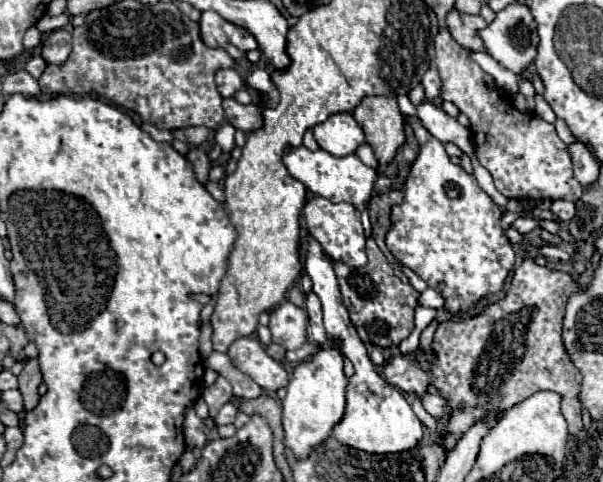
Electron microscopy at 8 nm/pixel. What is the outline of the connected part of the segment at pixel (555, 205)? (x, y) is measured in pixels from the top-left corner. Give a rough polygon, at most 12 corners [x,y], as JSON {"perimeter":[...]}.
{"perimeter":[[553,201],[551,211],[559,221],[571,221],[575,203]]}

